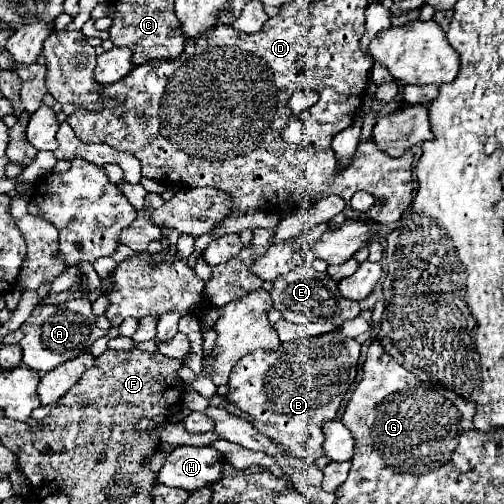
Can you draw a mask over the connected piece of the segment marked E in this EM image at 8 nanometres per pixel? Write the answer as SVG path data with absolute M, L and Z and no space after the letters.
M304 263L286 275L280 275L270 289L270 297L274 303L274 309L282 313L282 317L290 323L312 323L312 321L324 321L334 327L342 327L344 321L350 321L358 317L360 305L358 301L348 301L340 297L338 281L332 281L328 273L318 273L312 269L310 263Z

